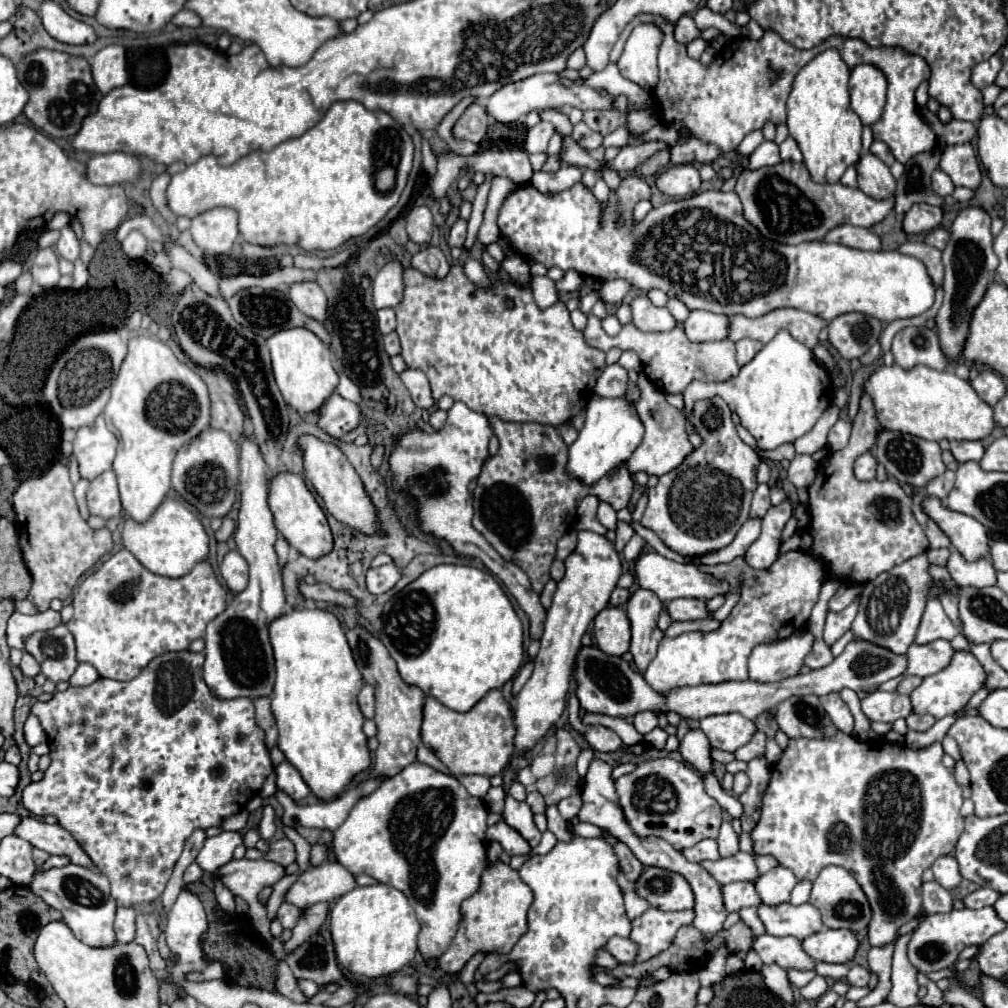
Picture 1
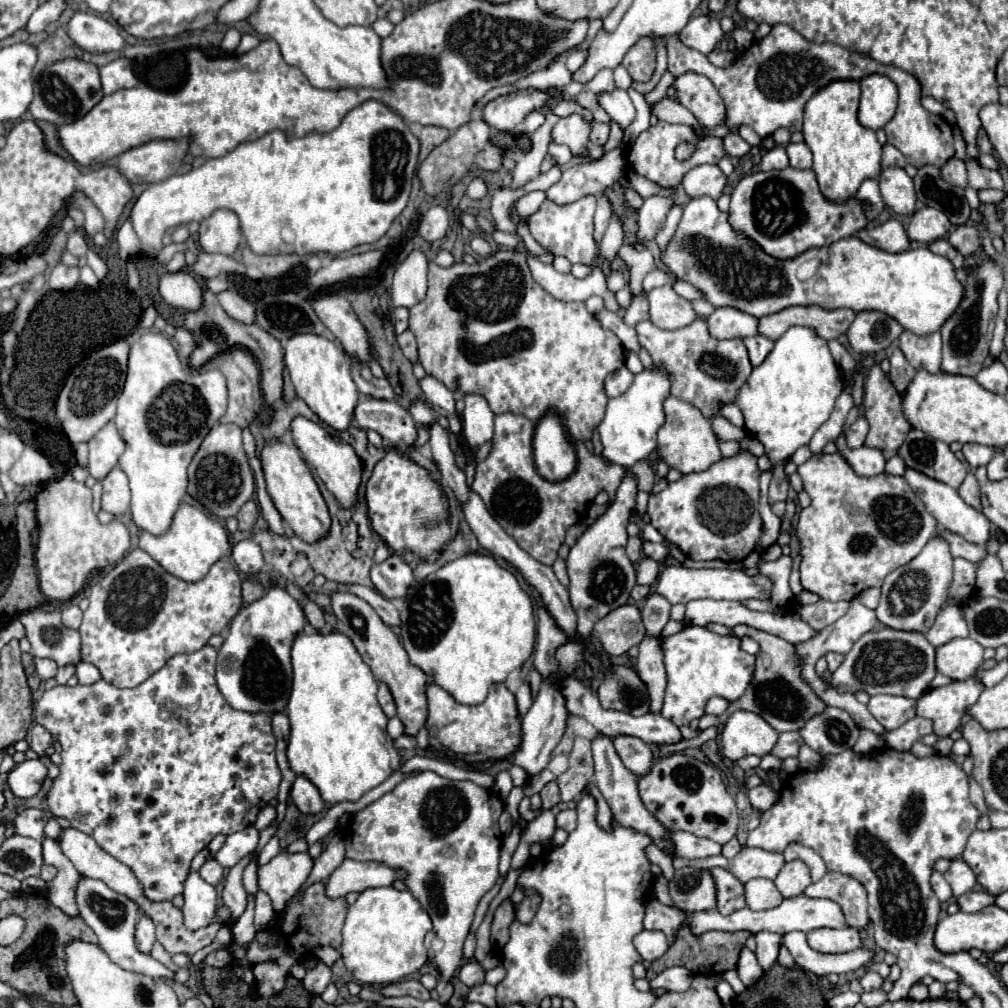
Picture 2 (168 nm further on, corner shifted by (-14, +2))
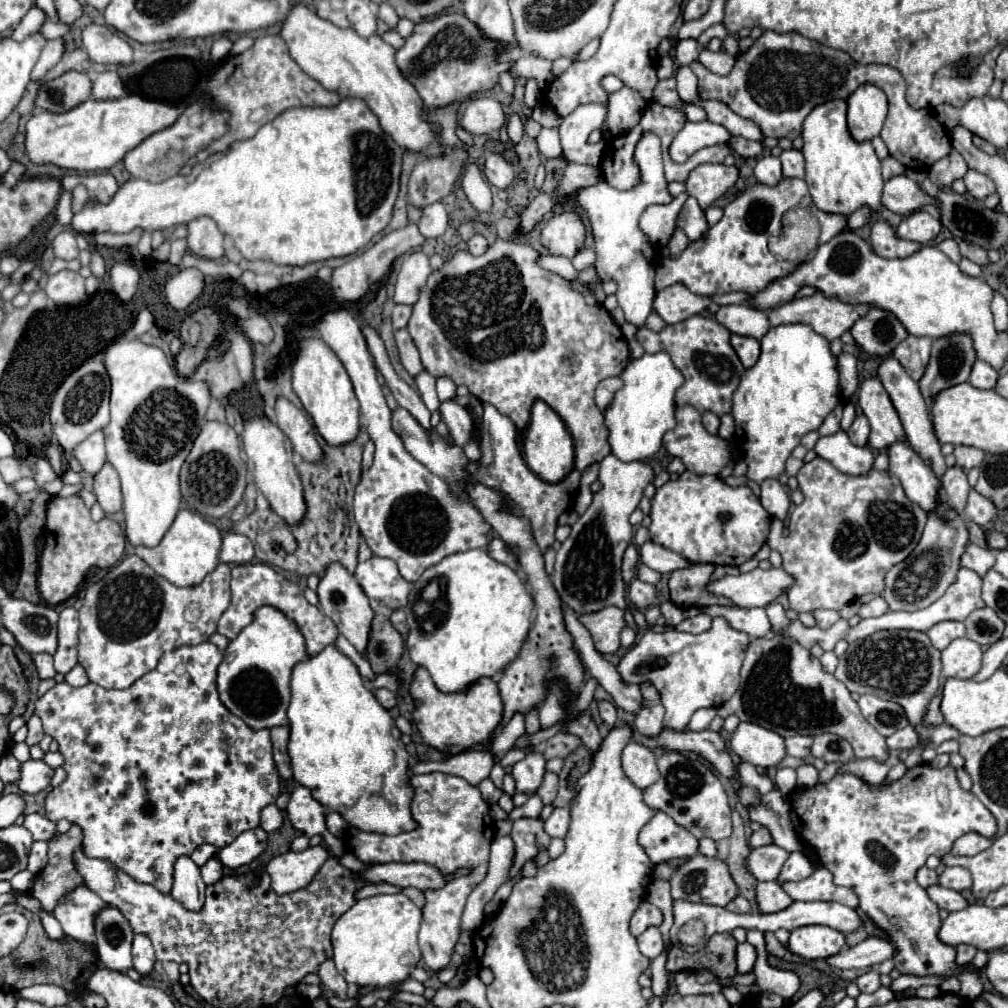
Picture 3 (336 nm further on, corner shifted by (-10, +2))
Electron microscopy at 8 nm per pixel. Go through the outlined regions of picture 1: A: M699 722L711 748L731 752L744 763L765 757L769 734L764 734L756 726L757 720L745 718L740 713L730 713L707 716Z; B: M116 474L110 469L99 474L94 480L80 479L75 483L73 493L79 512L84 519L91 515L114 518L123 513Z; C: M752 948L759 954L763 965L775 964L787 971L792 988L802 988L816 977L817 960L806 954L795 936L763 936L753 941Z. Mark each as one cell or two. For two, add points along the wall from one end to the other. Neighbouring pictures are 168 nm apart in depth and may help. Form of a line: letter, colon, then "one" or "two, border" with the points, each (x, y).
A: two, border (759, 729), (748, 741), (732, 752)
B: two, border (90, 481), (86, 490), (86, 506), (90, 515)
C: two, border (786, 970), (795, 968), (801, 970), (811, 969), (814, 971)

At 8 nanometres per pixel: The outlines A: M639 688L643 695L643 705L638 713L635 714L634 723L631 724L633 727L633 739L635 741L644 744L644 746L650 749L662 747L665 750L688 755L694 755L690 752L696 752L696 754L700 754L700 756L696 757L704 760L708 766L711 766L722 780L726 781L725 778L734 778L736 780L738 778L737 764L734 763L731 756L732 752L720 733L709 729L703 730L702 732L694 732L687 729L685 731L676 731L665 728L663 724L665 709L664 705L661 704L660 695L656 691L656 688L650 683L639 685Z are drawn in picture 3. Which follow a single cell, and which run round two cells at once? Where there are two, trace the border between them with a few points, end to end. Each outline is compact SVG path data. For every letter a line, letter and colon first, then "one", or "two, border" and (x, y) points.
A: two, border (664, 726), (655, 737), (647, 737), (635, 729), (633, 730)

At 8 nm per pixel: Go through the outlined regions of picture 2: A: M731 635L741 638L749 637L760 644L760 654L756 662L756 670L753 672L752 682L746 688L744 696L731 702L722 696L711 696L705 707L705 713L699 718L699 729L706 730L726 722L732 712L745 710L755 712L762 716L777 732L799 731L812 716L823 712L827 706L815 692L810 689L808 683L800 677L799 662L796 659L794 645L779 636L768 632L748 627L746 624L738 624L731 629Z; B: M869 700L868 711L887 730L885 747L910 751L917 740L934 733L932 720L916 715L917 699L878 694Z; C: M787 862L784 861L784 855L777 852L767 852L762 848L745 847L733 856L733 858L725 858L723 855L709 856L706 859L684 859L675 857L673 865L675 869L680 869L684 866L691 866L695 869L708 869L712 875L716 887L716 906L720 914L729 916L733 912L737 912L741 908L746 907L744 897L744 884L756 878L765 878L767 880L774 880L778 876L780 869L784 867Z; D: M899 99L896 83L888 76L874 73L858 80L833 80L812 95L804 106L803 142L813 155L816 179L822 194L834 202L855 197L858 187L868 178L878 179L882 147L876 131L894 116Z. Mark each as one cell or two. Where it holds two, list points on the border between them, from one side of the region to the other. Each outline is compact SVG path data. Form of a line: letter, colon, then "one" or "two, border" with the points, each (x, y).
A: two, border (731, 703), (719, 715), (704, 713)
B: two, border (916, 716), (901, 724), (887, 731)
C: two, border (708, 869), (715, 866), (722, 867), (729, 871), (742, 885)
D: two, border (859, 81), (860, 99), (857, 108), (857, 119), (875, 131)

